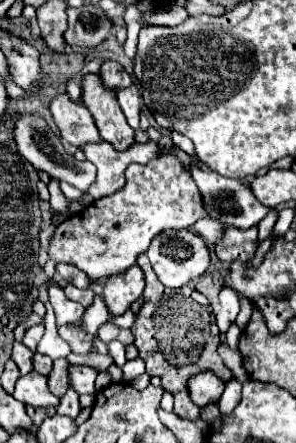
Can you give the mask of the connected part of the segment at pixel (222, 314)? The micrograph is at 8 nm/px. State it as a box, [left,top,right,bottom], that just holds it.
[216,287,240,333]

